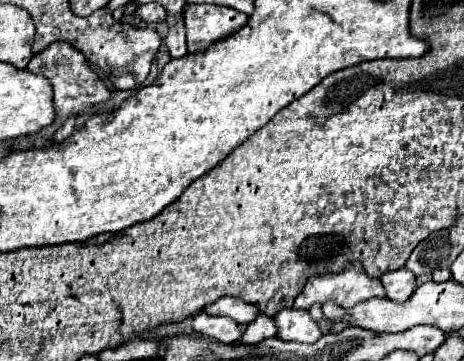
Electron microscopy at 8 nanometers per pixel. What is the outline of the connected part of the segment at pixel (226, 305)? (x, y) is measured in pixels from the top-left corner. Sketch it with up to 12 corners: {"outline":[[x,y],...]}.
{"outline":[[234,296],[208,304],[204,312],[228,316],[248,326],[260,314],[258,306]]}

